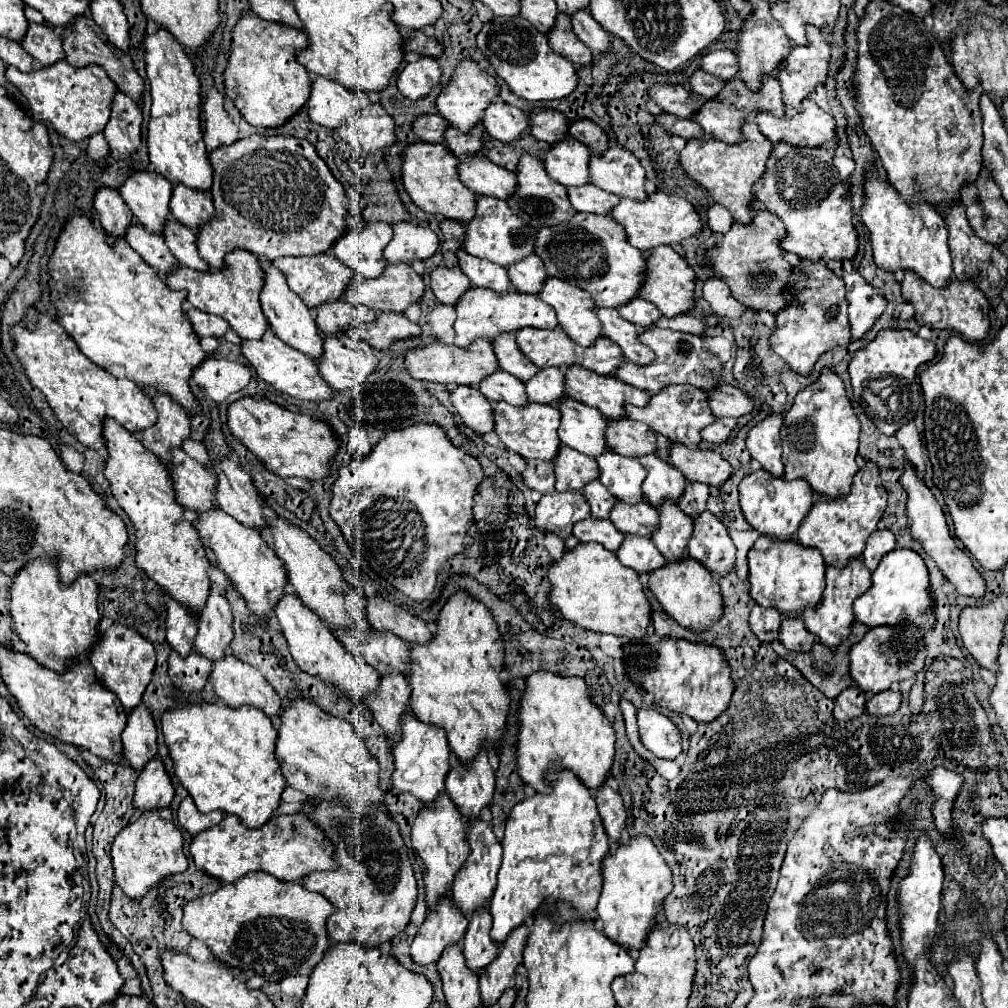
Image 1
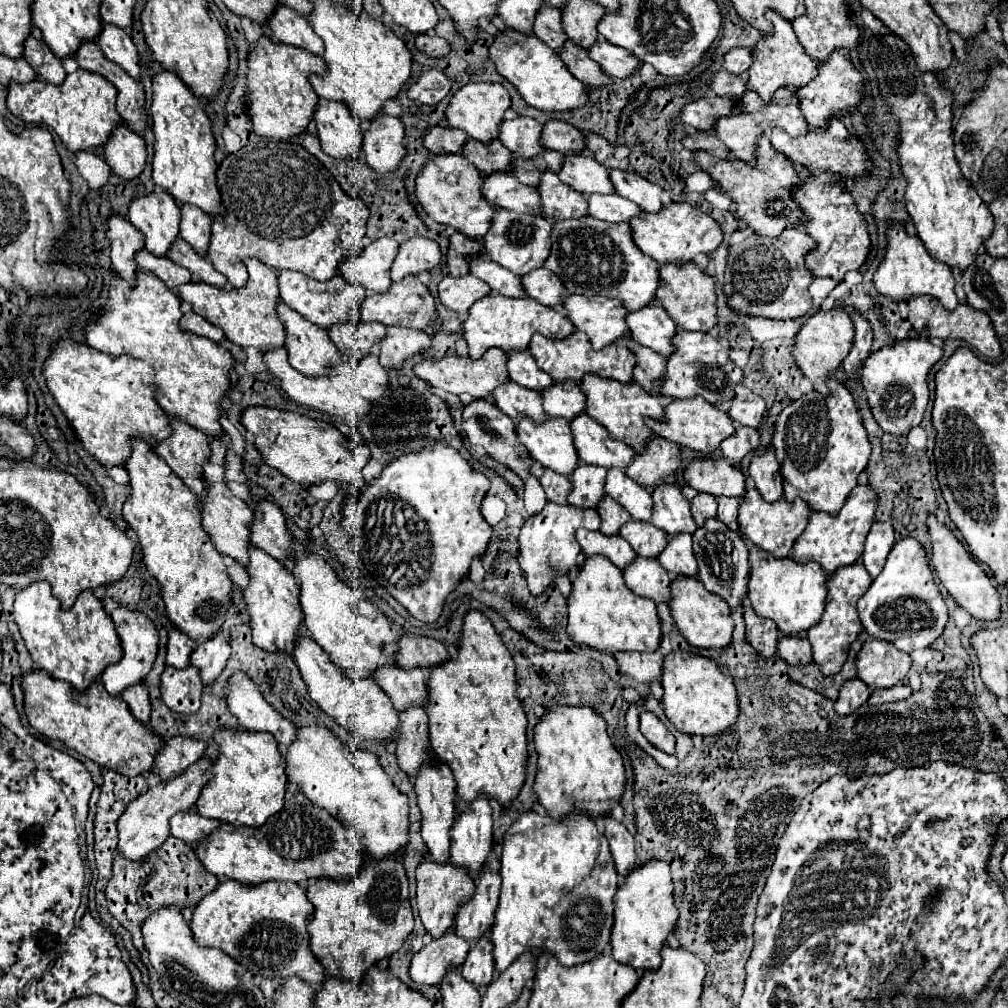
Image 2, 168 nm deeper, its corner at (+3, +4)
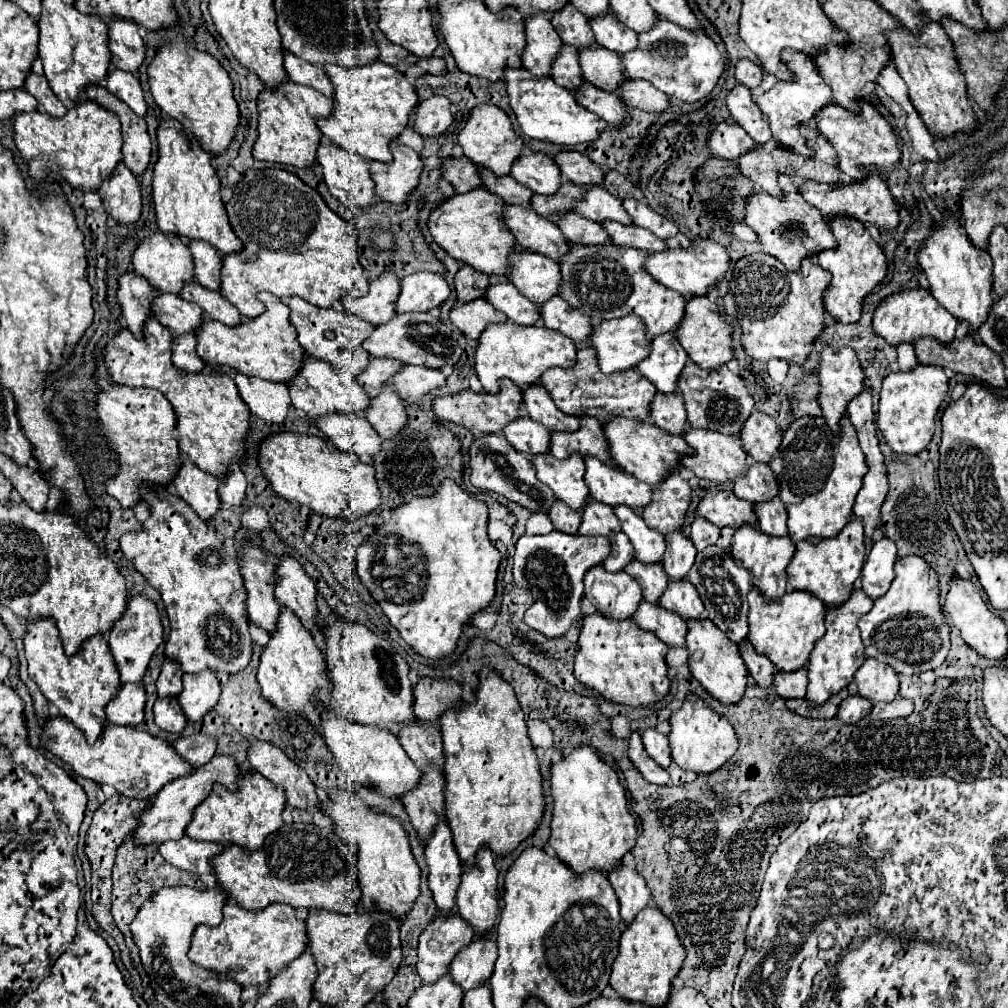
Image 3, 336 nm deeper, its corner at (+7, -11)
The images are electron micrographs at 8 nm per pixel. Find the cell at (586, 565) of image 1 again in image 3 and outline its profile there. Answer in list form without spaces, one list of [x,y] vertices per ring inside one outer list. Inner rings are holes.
[[[601,614],[583,618],[579,634],[579,652],[575,656],[575,678],[579,684],[593,688],[605,700],[625,706],[651,706],[671,690],[665,664],[667,646],[633,624],[633,620],[609,620]]]

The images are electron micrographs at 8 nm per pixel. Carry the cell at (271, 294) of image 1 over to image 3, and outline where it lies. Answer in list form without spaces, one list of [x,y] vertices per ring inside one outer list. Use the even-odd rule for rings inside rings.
[[[311,356],[305,358],[305,364],[303,364],[301,372],[297,374],[297,378],[291,380],[289,392],[291,392],[293,406],[297,410],[301,410],[305,414],[305,418],[309,418],[309,420],[311,418],[325,416],[325,414],[335,414],[335,412],[341,412],[341,414],[357,414],[359,416],[371,404],[371,398],[365,396],[365,390],[361,386],[359,386],[359,398],[351,398],[349,396],[349,390],[339,380],[339,376],[335,374],[335,370],[329,364],[323,364],[321,360],[315,360]]]

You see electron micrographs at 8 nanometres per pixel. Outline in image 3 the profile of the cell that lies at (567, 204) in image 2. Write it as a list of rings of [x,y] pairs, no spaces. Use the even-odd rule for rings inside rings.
[[[565,212],[565,214],[561,214],[559,228],[561,228],[563,236],[571,244],[601,246],[601,244],[609,244],[611,242],[609,240],[609,234],[605,232],[605,228],[601,224],[591,222],[591,220],[585,220],[577,212]]]

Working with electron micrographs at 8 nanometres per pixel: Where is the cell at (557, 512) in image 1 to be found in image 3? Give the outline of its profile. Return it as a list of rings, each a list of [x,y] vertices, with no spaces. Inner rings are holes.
[[[557,530],[543,536],[521,536],[515,544],[513,578],[519,588],[535,596],[535,604],[525,612],[525,624],[547,638],[565,636],[581,618],[585,570],[601,566],[609,552],[609,538],[603,536],[571,536]]]

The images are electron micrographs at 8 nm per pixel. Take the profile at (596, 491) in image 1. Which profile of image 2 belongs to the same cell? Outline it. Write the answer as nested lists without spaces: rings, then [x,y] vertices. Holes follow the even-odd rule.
[[[609,495],[601,497],[597,505],[597,513],[601,517],[601,533],[605,535],[619,533],[619,527],[629,521],[629,513],[621,505],[617,505],[617,501],[613,501],[613,497]]]

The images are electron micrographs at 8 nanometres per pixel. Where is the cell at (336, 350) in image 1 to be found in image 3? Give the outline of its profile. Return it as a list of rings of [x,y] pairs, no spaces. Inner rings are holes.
[[[385,386],[381,394],[371,400],[371,408],[365,412],[365,418],[381,438],[395,438],[407,424],[405,402],[397,396],[393,386]]]

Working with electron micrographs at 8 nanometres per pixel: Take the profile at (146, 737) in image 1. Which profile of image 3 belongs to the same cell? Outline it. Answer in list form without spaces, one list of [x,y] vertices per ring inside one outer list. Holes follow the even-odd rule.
[[[123,684],[117,698],[107,706],[107,720],[121,726],[137,726],[143,720],[145,690],[143,684]]]

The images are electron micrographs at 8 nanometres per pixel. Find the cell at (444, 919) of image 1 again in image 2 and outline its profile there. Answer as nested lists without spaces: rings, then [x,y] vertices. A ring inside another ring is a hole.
[[[449,929],[445,937],[431,939],[421,951],[417,951],[411,959],[409,975],[415,983],[437,985],[441,983],[445,971],[449,967],[457,967],[465,961],[471,943],[463,937],[457,937],[455,929]]]

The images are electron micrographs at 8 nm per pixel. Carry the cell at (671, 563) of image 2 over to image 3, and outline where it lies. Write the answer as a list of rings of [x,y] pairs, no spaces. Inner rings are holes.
[[[689,580],[669,582],[665,594],[661,596],[661,606],[669,608],[669,612],[677,612],[683,620],[701,618],[705,612],[703,602]]]

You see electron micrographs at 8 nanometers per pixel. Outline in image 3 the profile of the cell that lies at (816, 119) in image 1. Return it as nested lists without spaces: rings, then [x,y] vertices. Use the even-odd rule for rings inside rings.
[[[871,174],[867,176],[863,182],[855,182],[853,186],[841,184],[839,188],[831,188],[827,184],[817,184],[817,182],[803,182],[801,188],[803,198],[813,204],[821,216],[825,216],[825,220],[829,218],[837,218],[837,216],[845,216],[845,218],[855,218],[859,222],[869,222],[873,224],[877,230],[885,230],[891,232],[899,226],[899,210],[897,210],[897,200],[891,196],[887,184],[881,180],[879,174]]]

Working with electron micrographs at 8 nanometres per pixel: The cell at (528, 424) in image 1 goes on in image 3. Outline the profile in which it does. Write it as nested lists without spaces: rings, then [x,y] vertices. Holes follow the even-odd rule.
[[[539,454],[531,458],[537,468],[537,478],[547,484],[559,500],[569,508],[581,510],[581,504],[589,498],[585,488],[585,462],[579,454],[571,454],[567,460],[557,460],[553,454]]]

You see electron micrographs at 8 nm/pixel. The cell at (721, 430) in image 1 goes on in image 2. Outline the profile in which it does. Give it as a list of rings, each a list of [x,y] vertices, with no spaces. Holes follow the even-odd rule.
[[[737,425],[737,433],[721,441],[721,451],[731,465],[739,465],[741,459],[759,445],[759,433],[745,425]]]

